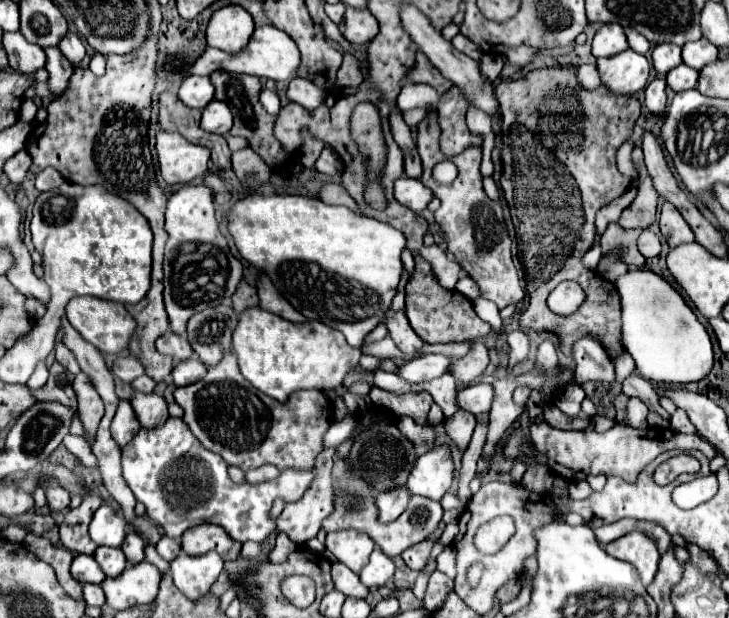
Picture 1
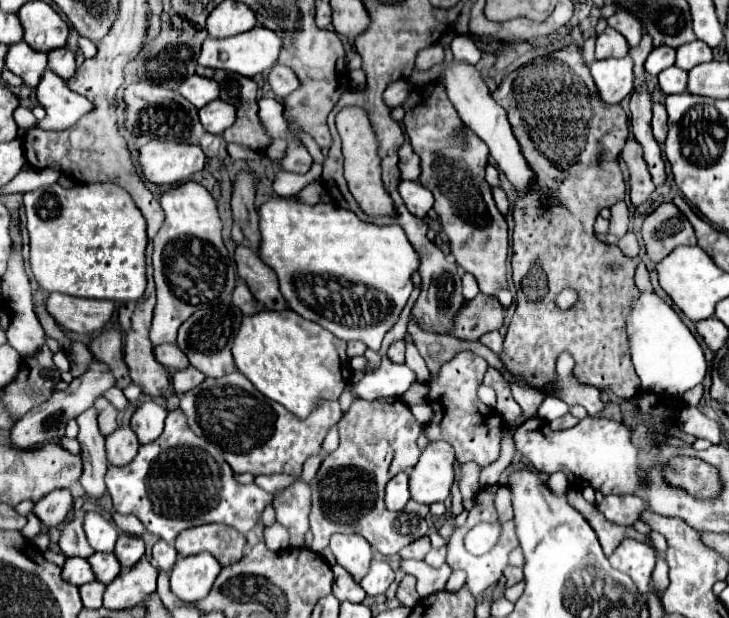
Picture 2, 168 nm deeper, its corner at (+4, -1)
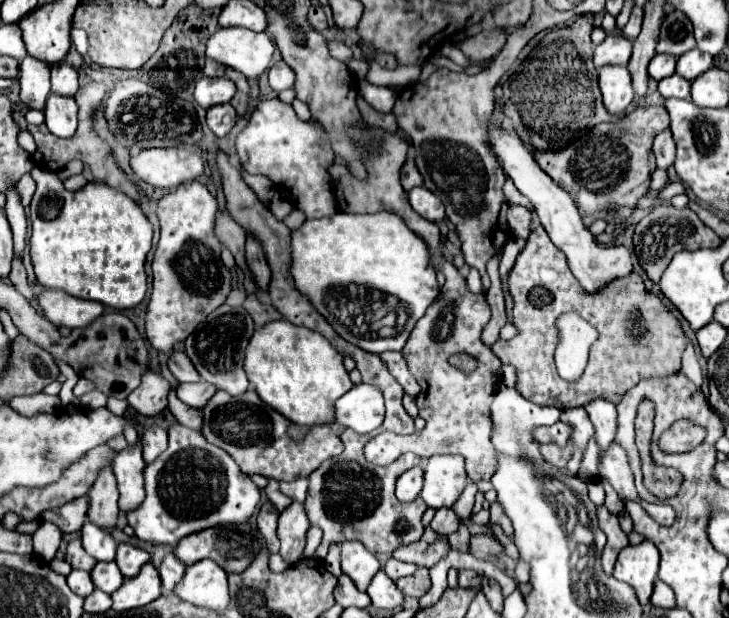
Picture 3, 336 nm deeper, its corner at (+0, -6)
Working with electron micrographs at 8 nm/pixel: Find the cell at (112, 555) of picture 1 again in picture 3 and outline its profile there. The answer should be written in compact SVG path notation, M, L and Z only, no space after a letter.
M98 562L94 566L94 570L90 572L90 576L92 576L94 586L102 592L108 592L108 594L112 594L124 582L116 562Z

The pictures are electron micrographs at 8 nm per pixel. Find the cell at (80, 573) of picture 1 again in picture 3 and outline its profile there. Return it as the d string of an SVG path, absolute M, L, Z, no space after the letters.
M72 570L68 576L66 576L66 582L70 586L70 590L82 598L90 596L90 592L94 590L94 584L92 584L92 578L88 572L84 570Z

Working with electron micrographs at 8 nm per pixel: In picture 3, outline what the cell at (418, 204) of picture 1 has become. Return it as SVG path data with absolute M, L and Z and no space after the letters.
M424 186L420 188L412 188L410 194L410 204L412 208L426 220L430 222L440 222L444 218L444 204L440 202L438 196L434 196L430 190L426 190Z

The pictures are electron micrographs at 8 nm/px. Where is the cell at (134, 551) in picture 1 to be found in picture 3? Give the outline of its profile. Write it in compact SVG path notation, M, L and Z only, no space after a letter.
M120 544L116 552L116 564L124 578L132 578L138 574L138 570L150 560L150 554L132 546L132 544Z

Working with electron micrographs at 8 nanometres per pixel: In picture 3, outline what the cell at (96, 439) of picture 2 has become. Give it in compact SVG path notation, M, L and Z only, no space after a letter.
M104 468L94 488L90 490L90 510L88 518L94 524L100 524L102 530L112 530L118 520L118 488L112 468Z

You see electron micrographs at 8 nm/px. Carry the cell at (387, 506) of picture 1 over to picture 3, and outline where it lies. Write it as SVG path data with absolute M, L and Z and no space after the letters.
M414 466L408 472L404 472L396 482L396 498L400 502L412 502L422 490L422 476L424 472L420 466Z

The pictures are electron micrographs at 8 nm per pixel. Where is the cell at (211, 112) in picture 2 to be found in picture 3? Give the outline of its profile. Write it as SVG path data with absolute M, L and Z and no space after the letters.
M218 104L218 106L212 106L206 114L206 122L208 122L208 128L218 136L226 136L232 126L236 124L236 110L232 104Z

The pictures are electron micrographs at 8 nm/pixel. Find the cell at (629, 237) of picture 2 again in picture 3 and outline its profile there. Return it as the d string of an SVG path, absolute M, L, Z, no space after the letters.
M488 124L490 128L490 142L492 148L498 156L498 160L502 158L502 168L504 172L514 180L516 188L530 198L530 202L536 208L536 214L542 222L542 226L546 228L546 232L550 234L552 242L566 254L568 258L568 266L572 270L572 274L576 276L576 280L580 282L580 286L594 294L598 290L602 290L608 282L622 278L626 274L632 272L632 258L630 252L624 246L602 246L594 242L594 236L582 226L582 216L578 212L578 208L574 206L572 198L568 196L566 190L562 190L558 184L552 182L552 178L542 172L542 168L534 162L532 152L522 144L522 140L518 138L518 134L514 134L512 128L504 130L502 124Z

